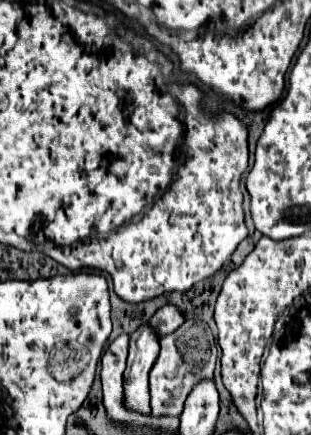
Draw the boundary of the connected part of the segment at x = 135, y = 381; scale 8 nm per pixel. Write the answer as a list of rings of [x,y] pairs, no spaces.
[[[148,322],[140,324],[140,328],[130,336],[130,350],[124,372],[124,400],[128,408],[144,414],[150,412],[148,372],[158,358],[158,340],[158,332],[154,332]]]

